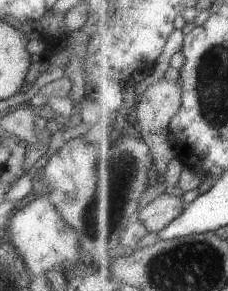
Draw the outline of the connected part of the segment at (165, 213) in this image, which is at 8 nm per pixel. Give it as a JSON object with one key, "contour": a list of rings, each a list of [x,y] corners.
{"contour":[[[162,194],[139,212],[136,221],[145,223],[149,227],[149,232],[159,234],[175,219],[183,215],[187,207],[188,204],[185,203],[182,196],[175,197],[173,194]]]}

